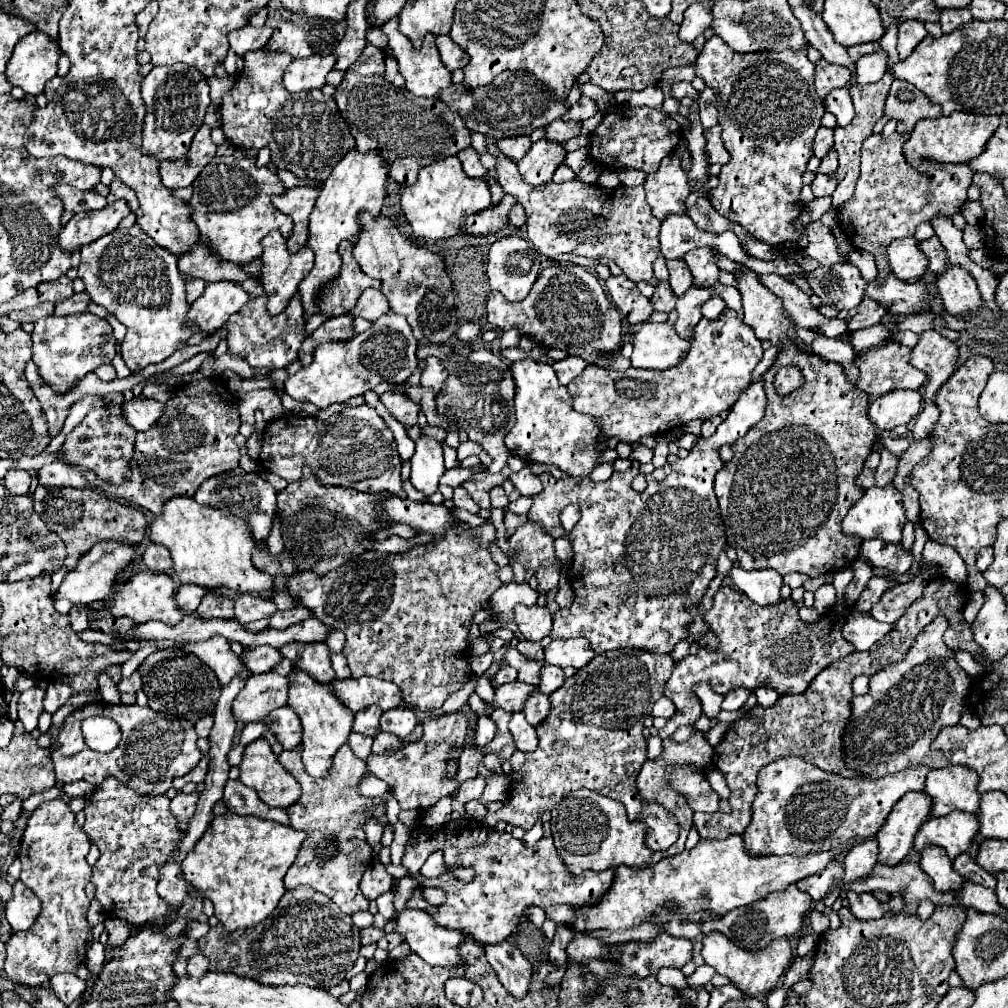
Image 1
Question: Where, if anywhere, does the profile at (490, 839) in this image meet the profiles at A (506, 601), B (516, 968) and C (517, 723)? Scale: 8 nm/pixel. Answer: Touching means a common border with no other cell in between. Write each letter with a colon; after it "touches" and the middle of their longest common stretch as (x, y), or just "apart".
A: apart
B: touches (497, 942)
C: apart

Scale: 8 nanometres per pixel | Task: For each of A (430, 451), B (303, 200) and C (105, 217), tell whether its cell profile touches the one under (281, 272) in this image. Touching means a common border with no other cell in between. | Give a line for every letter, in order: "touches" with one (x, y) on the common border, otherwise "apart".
A: apart
B: touches (292, 251)
C: apart

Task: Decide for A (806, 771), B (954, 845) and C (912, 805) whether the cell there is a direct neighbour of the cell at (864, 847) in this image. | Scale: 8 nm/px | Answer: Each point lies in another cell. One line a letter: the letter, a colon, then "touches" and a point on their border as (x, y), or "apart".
A: touches (865, 838)
B: apart
C: touches (878, 849)

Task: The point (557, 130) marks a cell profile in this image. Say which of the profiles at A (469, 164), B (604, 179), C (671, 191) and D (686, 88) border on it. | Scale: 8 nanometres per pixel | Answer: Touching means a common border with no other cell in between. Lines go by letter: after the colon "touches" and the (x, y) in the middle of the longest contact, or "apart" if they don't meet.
A: apart
B: apart
C: apart
D: apart

